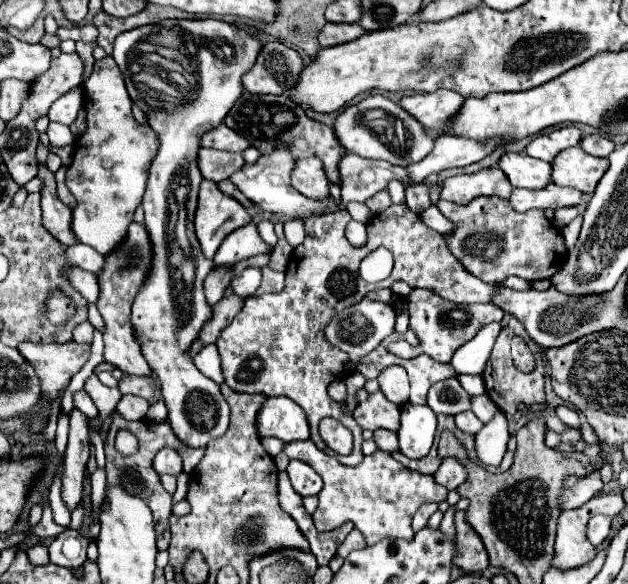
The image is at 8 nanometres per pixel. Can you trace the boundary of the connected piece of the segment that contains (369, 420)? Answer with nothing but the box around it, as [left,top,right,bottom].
[355,390,401,430]

